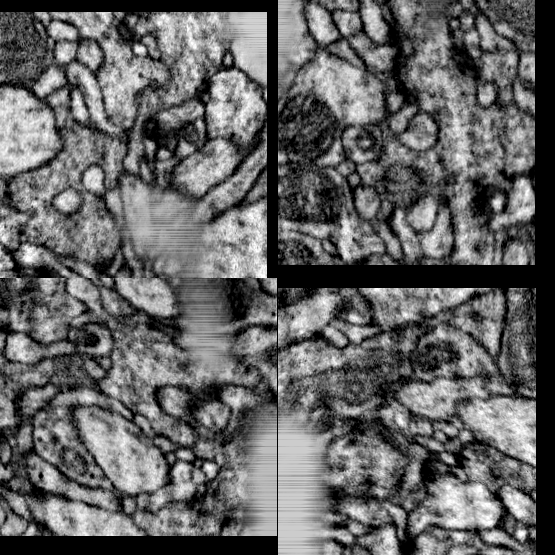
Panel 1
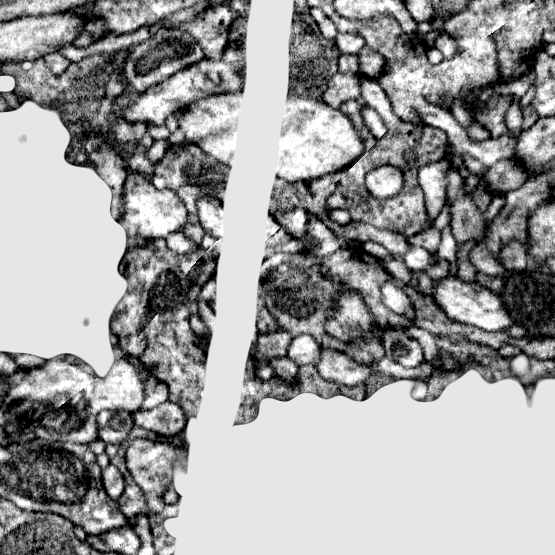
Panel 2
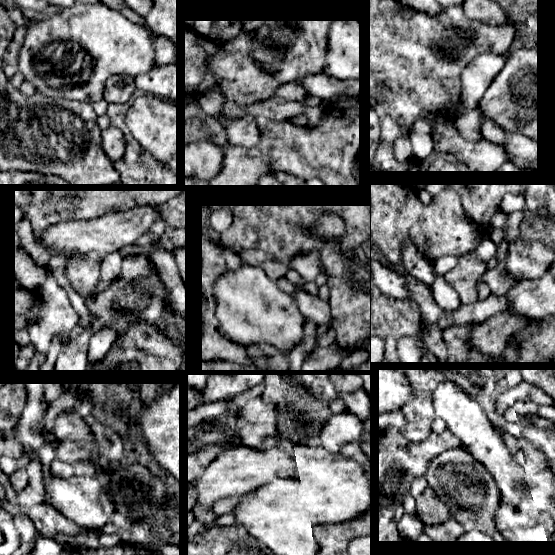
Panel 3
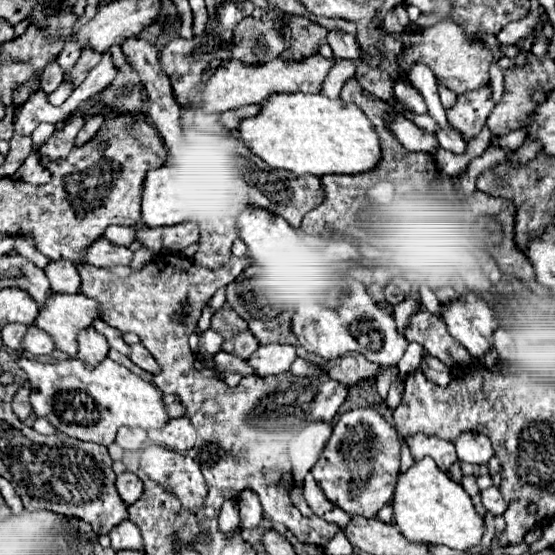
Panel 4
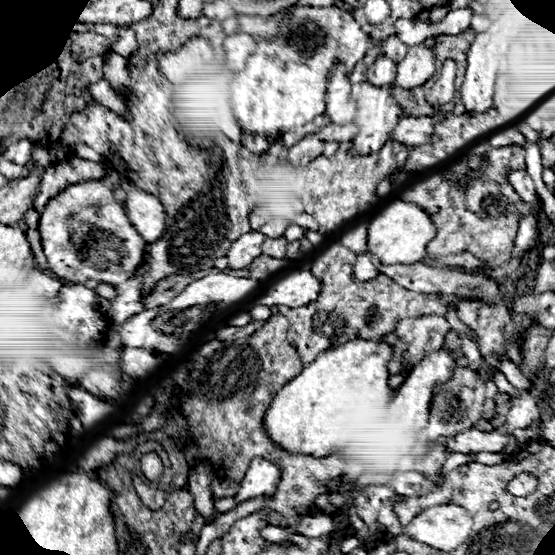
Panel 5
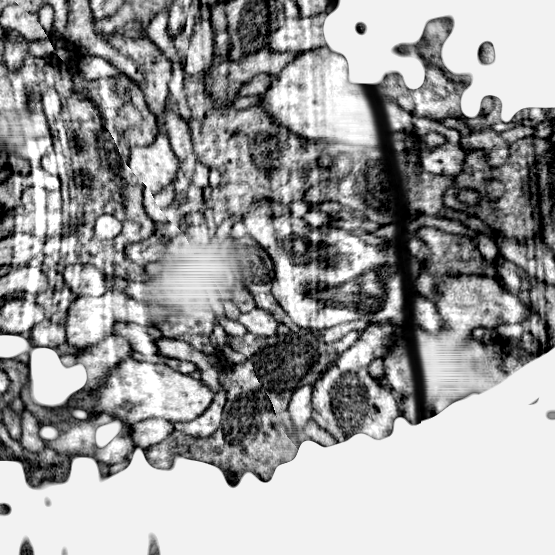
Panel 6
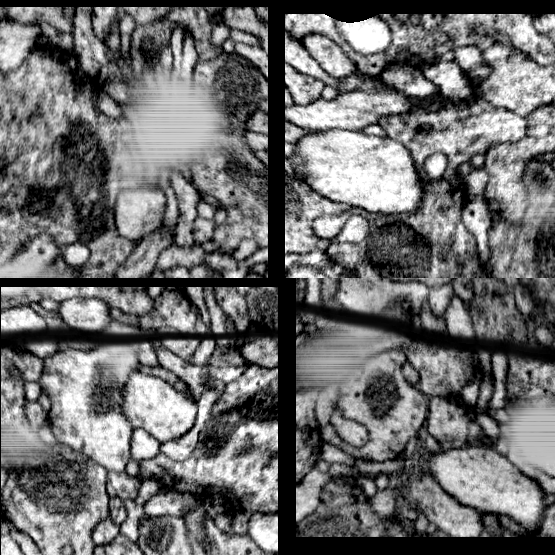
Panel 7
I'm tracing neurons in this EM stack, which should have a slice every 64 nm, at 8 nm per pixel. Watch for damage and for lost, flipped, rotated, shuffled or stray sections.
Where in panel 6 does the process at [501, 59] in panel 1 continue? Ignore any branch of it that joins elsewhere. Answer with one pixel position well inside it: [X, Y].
[241, 296]

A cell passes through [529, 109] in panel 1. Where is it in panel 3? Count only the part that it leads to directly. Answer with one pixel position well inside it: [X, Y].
[419, 3]

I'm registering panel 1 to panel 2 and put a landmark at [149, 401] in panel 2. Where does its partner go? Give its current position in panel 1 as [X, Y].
[402, 118]

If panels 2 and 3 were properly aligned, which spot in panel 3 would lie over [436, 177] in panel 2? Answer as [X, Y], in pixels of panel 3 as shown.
[411, 345]

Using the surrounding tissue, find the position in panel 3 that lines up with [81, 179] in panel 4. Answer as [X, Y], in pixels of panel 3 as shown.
[262, 32]

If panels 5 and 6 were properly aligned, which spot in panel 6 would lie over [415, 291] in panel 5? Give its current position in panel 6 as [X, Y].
[185, 119]

